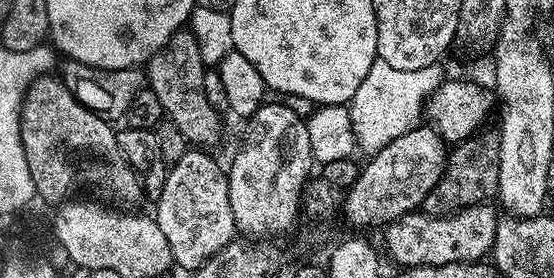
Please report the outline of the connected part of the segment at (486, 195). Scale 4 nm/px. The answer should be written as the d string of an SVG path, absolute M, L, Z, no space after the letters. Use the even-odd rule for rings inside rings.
M481 129L460 142L449 152L442 180L424 200L421 210L433 217L453 215L454 212L478 203L490 203L500 185L500 134L497 130Z

